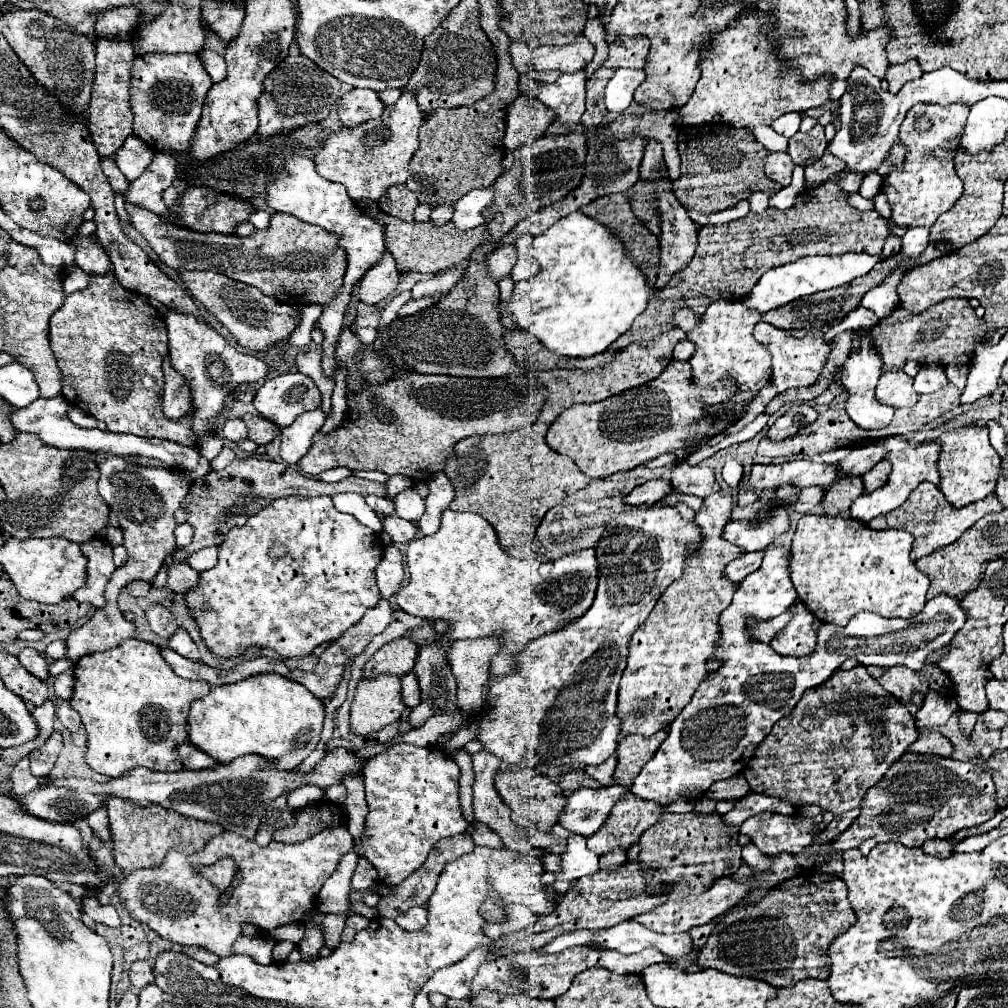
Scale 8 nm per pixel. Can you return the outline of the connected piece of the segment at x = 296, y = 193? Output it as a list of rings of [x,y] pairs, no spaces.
[[[291,152],[291,154],[283,156],[283,158],[287,162],[283,164],[281,170],[273,170],[273,168],[267,170],[271,174],[271,178],[267,178],[267,184],[265,184],[265,192],[267,192],[265,202],[267,202],[267,206],[277,210],[277,212],[293,214],[303,222],[317,224],[317,226],[321,226],[321,228],[325,228],[329,232],[341,234],[339,242],[345,248],[345,252],[349,254],[349,266],[347,266],[347,272],[345,272],[343,286],[337,290],[337,296],[333,298],[331,304],[321,306],[323,312],[321,312],[321,316],[317,320],[323,334],[325,334],[325,340],[323,340],[323,370],[325,370],[325,374],[329,378],[333,378],[333,374],[337,370],[335,342],[337,342],[337,336],[341,334],[345,308],[351,302],[351,292],[353,292],[355,284],[365,276],[365,272],[369,268],[379,264],[379,260],[383,258],[383,254],[385,254],[385,244],[383,244],[385,232],[381,232],[381,224],[373,224],[371,216],[365,216],[365,214],[359,212],[359,208],[353,204],[353,200],[349,200],[343,184],[323,180],[317,174],[315,164],[309,158],[299,156],[295,152]]]

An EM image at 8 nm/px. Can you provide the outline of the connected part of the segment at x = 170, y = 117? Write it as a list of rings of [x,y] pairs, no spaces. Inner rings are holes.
[[[195,54],[137,56],[133,64],[133,86],[131,86],[135,136],[139,136],[151,150],[189,148],[201,118],[203,100],[211,86],[213,82]]]

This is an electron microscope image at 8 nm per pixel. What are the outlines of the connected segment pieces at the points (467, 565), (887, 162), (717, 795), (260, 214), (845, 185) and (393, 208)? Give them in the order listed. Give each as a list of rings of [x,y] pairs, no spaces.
[[[443,512],[441,530],[413,540],[407,548],[407,564],[409,564],[409,586],[403,586],[395,594],[395,604],[399,610],[413,614],[417,618],[441,620],[445,622],[445,640],[469,640],[469,638],[485,638],[491,634],[499,634],[503,644],[495,656],[491,656],[489,676],[509,676],[517,672],[519,662],[517,654],[525,650],[529,640],[549,634],[571,620],[581,618],[593,604],[597,590],[597,558],[595,546],[577,550],[573,554],[561,556],[557,560],[547,558],[527,558],[517,560],[511,558],[497,542],[497,534],[493,526],[479,514],[471,512]]]
[[[895,138],[895,142],[891,144],[891,148],[889,148],[889,152],[887,152],[885,160],[881,162],[881,166],[879,166],[877,174],[879,174],[881,178],[885,178],[885,176],[891,172],[891,168],[893,168],[893,166],[901,168],[901,166],[903,166],[903,162],[905,162],[905,154],[907,154],[907,146],[905,146],[899,138]]]
[[[733,776],[731,778],[716,782],[705,793],[712,800],[737,800],[750,792],[750,787],[744,776]]]
[[[257,208],[257,210],[253,210],[253,212],[249,214],[249,222],[251,222],[255,228],[265,228],[267,222],[269,222],[269,212]]]
[[[843,172],[843,180],[839,180],[841,188],[847,190],[847,192],[859,192],[859,186],[861,186],[863,178],[861,176],[849,176],[847,172]]]
[[[397,184],[389,188],[389,192],[381,196],[377,204],[379,204],[379,210],[383,210],[385,214],[397,216],[405,222],[413,222],[413,210],[417,208],[419,202],[417,202],[417,196],[413,196],[413,192],[405,184]]]

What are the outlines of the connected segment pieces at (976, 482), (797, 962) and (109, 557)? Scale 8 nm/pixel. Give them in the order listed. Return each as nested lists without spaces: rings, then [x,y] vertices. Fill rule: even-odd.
[[[965,426],[951,432],[943,432],[937,440],[941,440],[941,484],[939,490],[945,494],[951,506],[963,508],[971,502],[977,502],[995,492],[997,472],[1001,470],[1001,458],[989,444],[987,428]]]
[[[801,872],[773,888],[761,902],[735,906],[719,920],[707,944],[697,950],[701,968],[717,968],[735,976],[763,978],[777,988],[789,988],[805,978],[827,980],[831,974],[829,946],[857,920],[841,878],[825,882],[817,872]]]
[[[93,538],[81,544],[81,552],[87,558],[87,580],[83,588],[71,594],[71,598],[75,598],[77,602],[87,602],[95,608],[103,608],[105,606],[103,592],[115,570],[111,544],[103,538]]]

